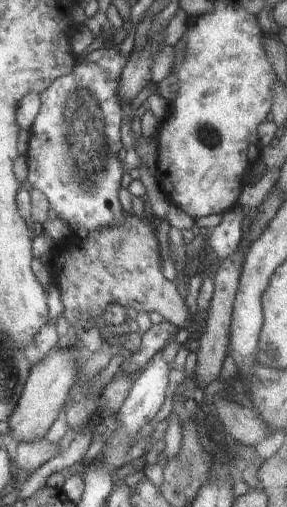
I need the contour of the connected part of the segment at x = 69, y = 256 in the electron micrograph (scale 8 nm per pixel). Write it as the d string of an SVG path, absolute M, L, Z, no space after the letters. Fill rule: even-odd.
M125 210L120 224L93 230L85 238L73 234L66 240L55 242L51 247L49 263L51 276L55 286L59 287L60 298L64 305L62 315L70 323L80 321L87 332L93 332L97 319L101 317L105 307L110 303L118 303L124 308L133 307L138 312L157 311L178 328L188 328L191 332L198 327L185 304L184 291L179 289L177 283L167 280L161 272L163 261L159 254L157 236L135 212L129 213Z

